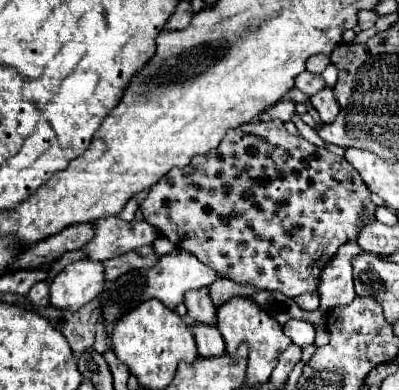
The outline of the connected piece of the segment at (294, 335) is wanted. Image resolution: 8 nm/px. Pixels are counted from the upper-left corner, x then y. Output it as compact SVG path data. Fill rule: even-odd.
M290 320L286 326L284 326L284 334L300 348L306 348L310 344L314 344L314 336L316 336L316 330L314 326L310 326L308 322L304 320Z

